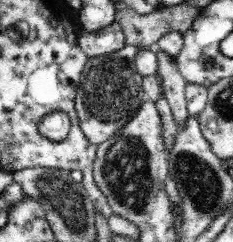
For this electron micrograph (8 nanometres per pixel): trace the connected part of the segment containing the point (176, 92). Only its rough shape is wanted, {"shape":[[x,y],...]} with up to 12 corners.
{"shape":[[158,49],[158,73],[177,129],[192,117],[177,62]]}

